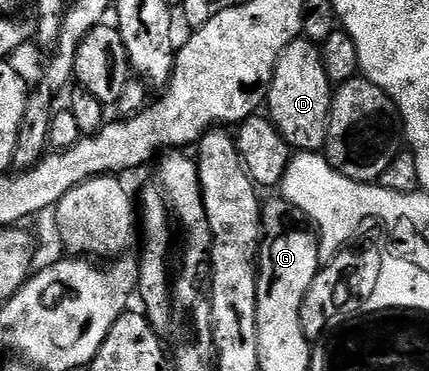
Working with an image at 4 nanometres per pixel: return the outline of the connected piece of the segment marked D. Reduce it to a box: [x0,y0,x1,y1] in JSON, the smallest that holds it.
[267,38,335,153]

